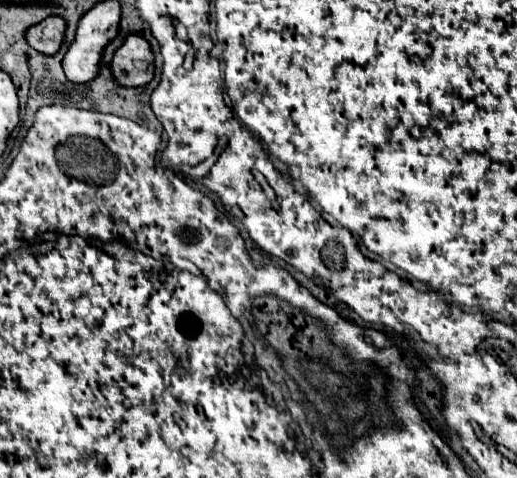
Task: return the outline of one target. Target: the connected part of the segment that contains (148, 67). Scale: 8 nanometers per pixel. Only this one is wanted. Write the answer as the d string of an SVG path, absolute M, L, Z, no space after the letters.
M127 35L115 51L109 71L121 87L141 87L153 79L155 59L149 43L139 35Z

